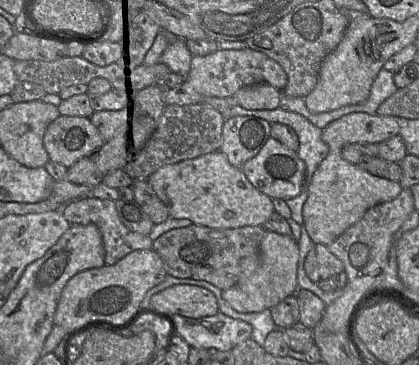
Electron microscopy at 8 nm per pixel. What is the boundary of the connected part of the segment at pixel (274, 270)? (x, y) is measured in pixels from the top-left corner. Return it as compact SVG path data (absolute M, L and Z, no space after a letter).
M267 231L260 243L259 252L241 261L240 273L236 284L227 290L221 290L222 299L239 313L256 313L271 309L286 297L295 295L299 289L297 283L298 255L299 247L293 237Z

